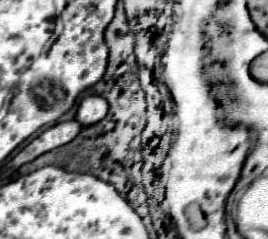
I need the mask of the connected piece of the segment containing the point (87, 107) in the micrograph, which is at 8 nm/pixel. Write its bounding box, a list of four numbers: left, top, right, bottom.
[77,95,107,127]

